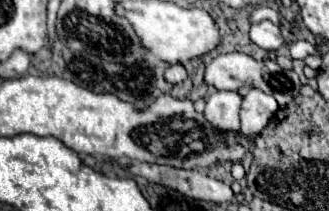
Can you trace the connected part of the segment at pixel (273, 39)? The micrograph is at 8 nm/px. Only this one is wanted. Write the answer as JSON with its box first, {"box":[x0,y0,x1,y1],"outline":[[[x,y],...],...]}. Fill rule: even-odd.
{"box":[249,20,283,50],"outline":[[[269,20],[253,24],[249,30],[249,38],[263,50],[277,50],[283,44],[283,36],[279,32],[279,26]]]}

